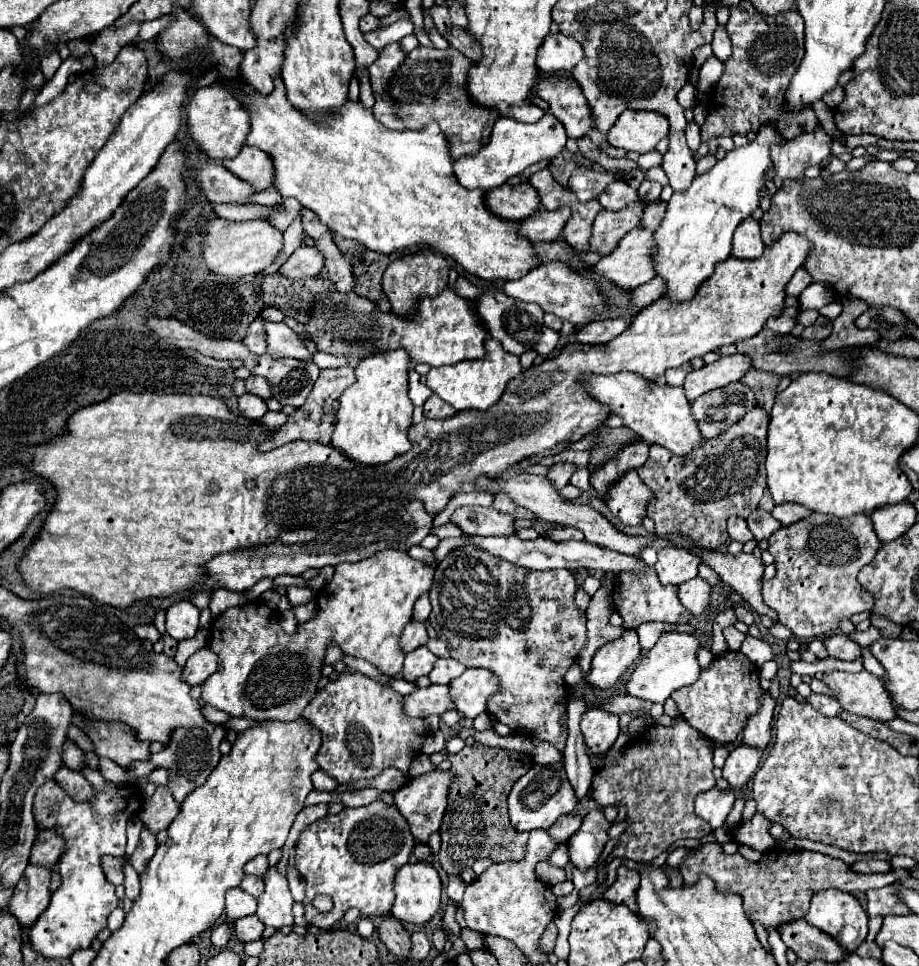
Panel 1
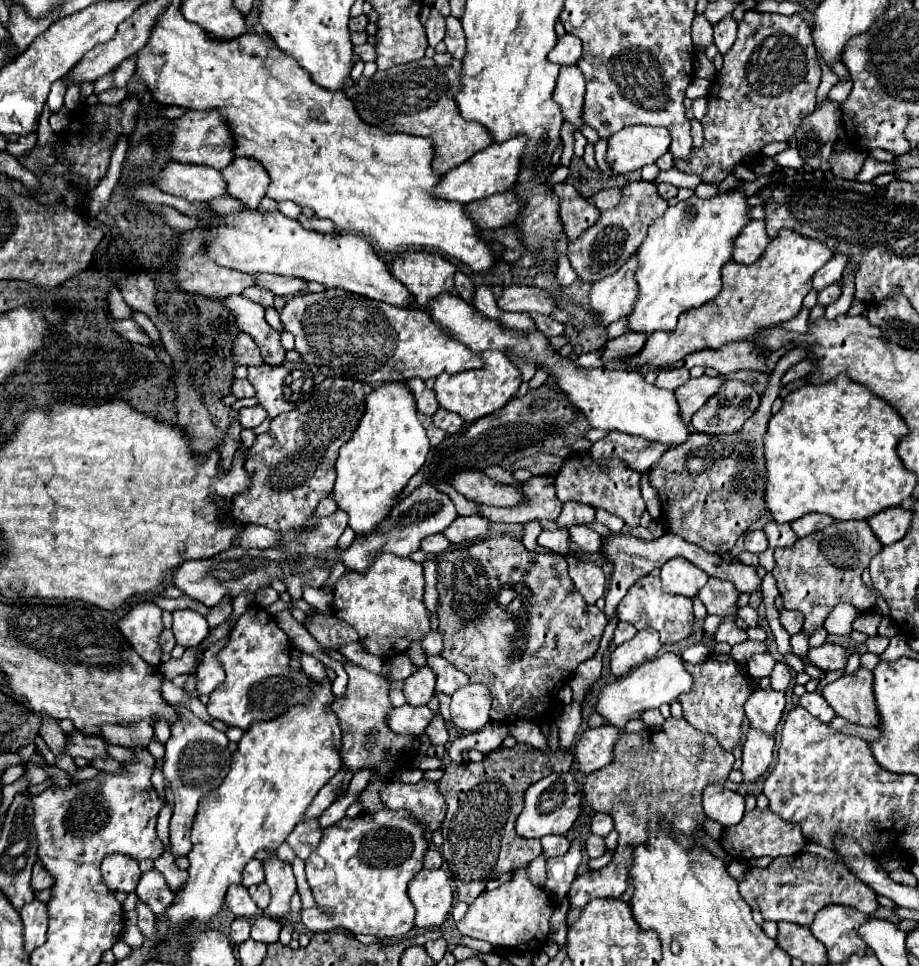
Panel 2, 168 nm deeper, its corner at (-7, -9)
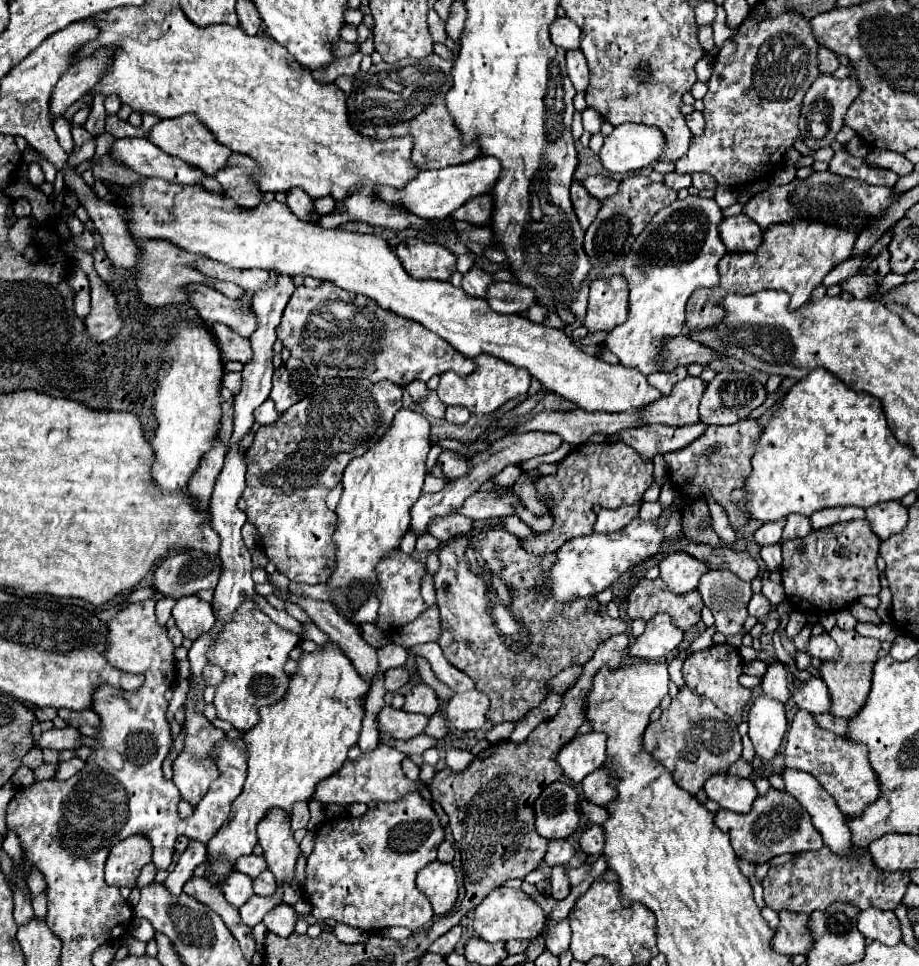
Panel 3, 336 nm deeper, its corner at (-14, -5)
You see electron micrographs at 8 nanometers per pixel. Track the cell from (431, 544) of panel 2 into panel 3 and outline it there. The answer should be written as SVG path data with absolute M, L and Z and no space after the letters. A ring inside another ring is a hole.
M421 534L417 538L417 550L419 552L433 552L439 548L439 540L435 540L431 534Z

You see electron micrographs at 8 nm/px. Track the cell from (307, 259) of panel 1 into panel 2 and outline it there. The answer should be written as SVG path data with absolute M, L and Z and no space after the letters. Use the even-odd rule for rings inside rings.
M258 274L256 276L256 286L268 288L274 294L288 296L288 294L298 294L300 290L308 288L306 280L300 278L290 278L290 276L278 276L278 274Z

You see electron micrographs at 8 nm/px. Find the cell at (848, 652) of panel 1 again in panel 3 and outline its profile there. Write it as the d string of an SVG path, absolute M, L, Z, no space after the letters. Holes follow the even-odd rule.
M821 634L821 636L811 636L807 652L809 656L815 656L819 660L827 660L839 654L839 646L831 640L829 634Z

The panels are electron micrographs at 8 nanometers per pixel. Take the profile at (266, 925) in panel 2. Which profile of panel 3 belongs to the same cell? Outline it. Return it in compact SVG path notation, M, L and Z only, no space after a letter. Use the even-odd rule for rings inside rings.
M281 904L279 908L273 908L265 918L263 918L265 926L269 932L275 932L277 936L289 936L295 928L297 922L297 914L293 910L293 906L289 904Z

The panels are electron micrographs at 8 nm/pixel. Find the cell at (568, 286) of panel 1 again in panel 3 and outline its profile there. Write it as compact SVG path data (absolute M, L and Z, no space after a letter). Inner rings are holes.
M493 282L485 300L499 314L519 314L535 304L533 292L515 282Z

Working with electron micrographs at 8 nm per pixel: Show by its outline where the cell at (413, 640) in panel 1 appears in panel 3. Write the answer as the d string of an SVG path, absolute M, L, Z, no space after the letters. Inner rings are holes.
M405 668L389 670L385 674L385 690L387 692L399 692L407 684L407 680L409 680L409 676L407 676L407 670Z

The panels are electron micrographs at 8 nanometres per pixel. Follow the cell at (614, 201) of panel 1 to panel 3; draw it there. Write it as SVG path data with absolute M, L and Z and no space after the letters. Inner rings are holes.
M599 174L599 176L587 176L587 180L583 180L583 186L597 200L605 200L607 196L613 196L617 192L619 182L611 176L601 176Z

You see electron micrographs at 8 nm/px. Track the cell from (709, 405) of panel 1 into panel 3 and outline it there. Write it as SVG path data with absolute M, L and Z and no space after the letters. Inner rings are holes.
M725 370L719 372L705 388L705 394L699 404L699 414L703 424L735 424L755 408L759 408L767 398L765 386L757 382L751 374L747 372L735 372L735 370Z

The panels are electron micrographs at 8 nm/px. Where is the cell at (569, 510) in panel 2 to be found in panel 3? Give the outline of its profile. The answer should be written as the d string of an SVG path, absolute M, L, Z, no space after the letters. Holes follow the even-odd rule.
M517 506L515 514L535 532L545 532L553 525L553 517L549 513L536 516L525 507Z

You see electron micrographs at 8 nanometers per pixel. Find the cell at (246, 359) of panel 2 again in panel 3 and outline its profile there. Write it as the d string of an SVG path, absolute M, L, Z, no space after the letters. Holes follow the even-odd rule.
M213 324L213 332L221 344L223 356L228 361L238 361L245 364L253 358L251 342L247 338L241 338L239 334L231 332L231 328L227 328L225 324Z

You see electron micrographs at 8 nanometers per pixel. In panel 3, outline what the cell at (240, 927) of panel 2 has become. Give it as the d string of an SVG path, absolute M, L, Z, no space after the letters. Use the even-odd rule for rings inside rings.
M277 884L277 890L275 890L273 896L267 896L267 898L263 898L263 896L251 896L251 898L239 908L241 920L243 920L245 924L255 926L255 924L259 924L259 922L263 920L263 916L265 916L271 908L279 906L281 902L283 902L283 884Z

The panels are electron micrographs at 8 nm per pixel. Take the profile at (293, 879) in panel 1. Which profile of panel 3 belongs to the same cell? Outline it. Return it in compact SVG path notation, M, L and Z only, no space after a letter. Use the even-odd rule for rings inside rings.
M295 802L293 804L293 810L291 810L291 826L293 830L299 830L299 828L305 828L307 822L309 822L309 806L307 802Z

